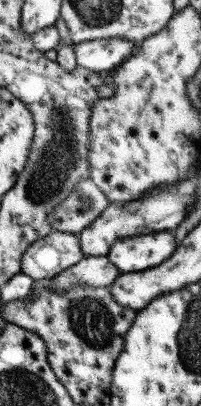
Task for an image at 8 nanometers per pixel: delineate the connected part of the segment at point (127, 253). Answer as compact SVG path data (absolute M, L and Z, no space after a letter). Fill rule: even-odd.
M157 231L115 239L106 255L115 270L125 274L156 267L176 248L173 231Z

